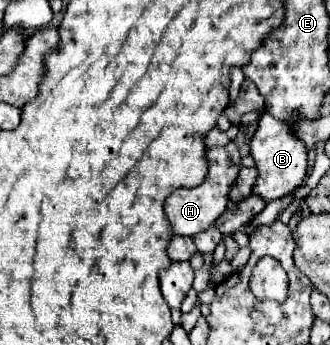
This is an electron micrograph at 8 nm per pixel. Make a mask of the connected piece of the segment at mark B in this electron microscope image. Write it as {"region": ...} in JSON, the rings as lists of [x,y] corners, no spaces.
{"region":[[[268,110],[262,112],[258,130],[250,144],[250,154],[256,160],[258,168],[258,178],[252,192],[264,200],[282,198],[304,182],[304,176],[308,172],[308,148],[304,140],[296,136],[296,120],[300,120],[300,114],[292,114],[288,120],[276,120]]]}

